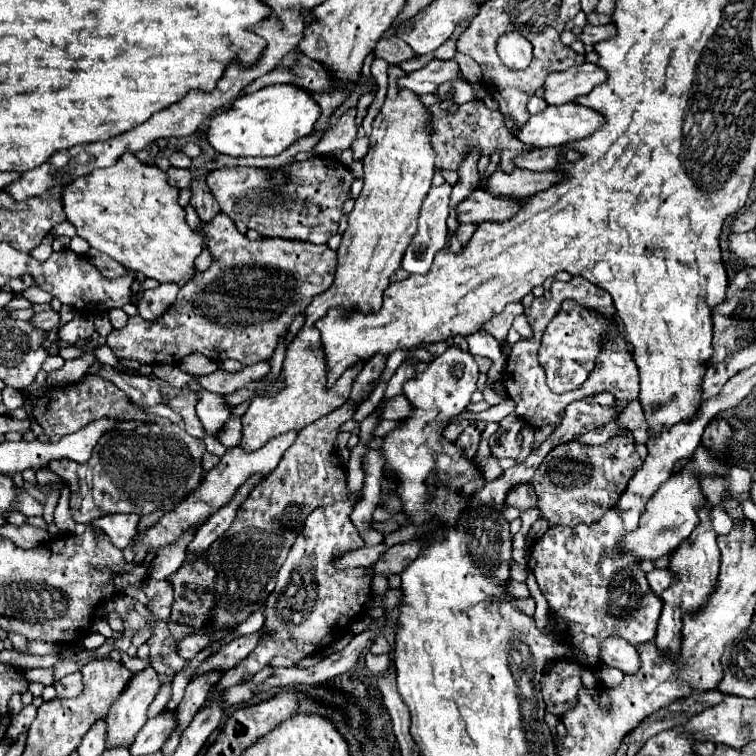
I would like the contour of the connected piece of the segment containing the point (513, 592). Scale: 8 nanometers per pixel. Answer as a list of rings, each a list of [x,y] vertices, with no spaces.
[[[508,580],[508,582],[504,584],[504,590],[506,590],[506,594],[510,594],[510,596],[518,596],[518,598],[526,598],[526,596],[528,596],[526,584],[516,582],[516,580]]]

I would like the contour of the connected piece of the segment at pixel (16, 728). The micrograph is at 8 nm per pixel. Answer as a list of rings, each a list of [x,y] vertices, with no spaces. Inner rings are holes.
[[[28,704],[28,706],[24,706],[22,708],[22,712],[20,714],[16,714],[14,718],[12,718],[12,722],[10,722],[10,728],[8,728],[8,732],[6,732],[6,736],[8,738],[12,738],[12,740],[16,740],[22,732],[28,732],[28,728],[30,728],[30,722],[34,720],[34,714],[36,714],[36,706],[34,704]]]

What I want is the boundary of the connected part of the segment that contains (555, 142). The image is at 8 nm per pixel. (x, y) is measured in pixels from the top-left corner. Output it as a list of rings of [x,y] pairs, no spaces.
[[[566,102],[562,106],[548,106],[544,112],[532,116],[522,130],[516,132],[516,136],[534,148],[558,148],[564,146],[572,140],[582,140],[588,138],[590,134],[594,134],[598,128],[602,128],[602,118],[604,114],[600,114],[598,110],[590,110],[578,102]]]

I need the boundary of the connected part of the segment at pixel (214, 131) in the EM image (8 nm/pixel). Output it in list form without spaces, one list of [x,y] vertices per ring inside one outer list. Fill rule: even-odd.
[[[272,84],[234,100],[232,108],[212,118],[208,142],[228,156],[278,156],[296,140],[312,134],[320,106],[312,94],[294,84]]]

